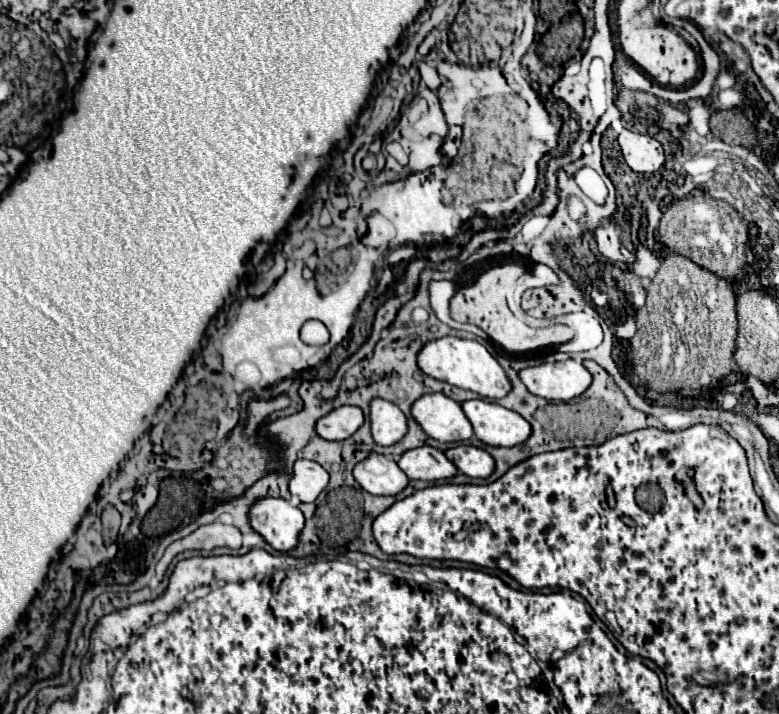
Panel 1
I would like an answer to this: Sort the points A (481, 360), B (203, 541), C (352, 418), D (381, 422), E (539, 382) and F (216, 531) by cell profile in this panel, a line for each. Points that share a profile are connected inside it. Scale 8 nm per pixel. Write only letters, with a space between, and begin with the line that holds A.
A
B F
C
D
E

